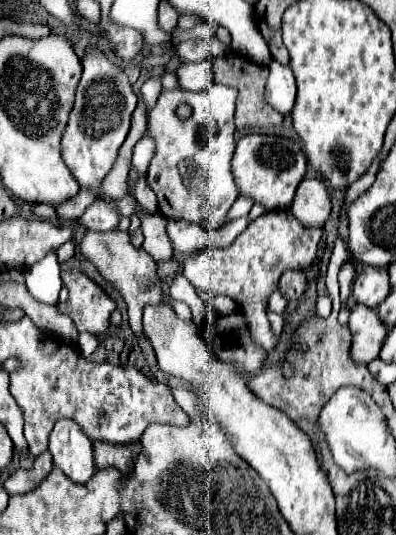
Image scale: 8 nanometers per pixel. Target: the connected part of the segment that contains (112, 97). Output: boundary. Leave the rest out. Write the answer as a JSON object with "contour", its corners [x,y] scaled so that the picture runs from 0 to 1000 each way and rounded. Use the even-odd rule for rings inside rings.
{"contour":[[[250,90],[220,93],[210,108],[210,142],[194,161],[189,198],[174,213],[174,228],[154,258],[154,292],[159,292],[164,310],[179,318],[184,333],[194,336],[199,355],[240,359],[245,374],[285,381],[306,407],[346,396],[346,378],[336,370],[285,374],[255,363],[250,351],[255,351],[255,336],[285,314],[295,284],[326,247],[326,228],[331,228],[331,213],[341,198],[346,198],[346,179],[316,135]]]}

